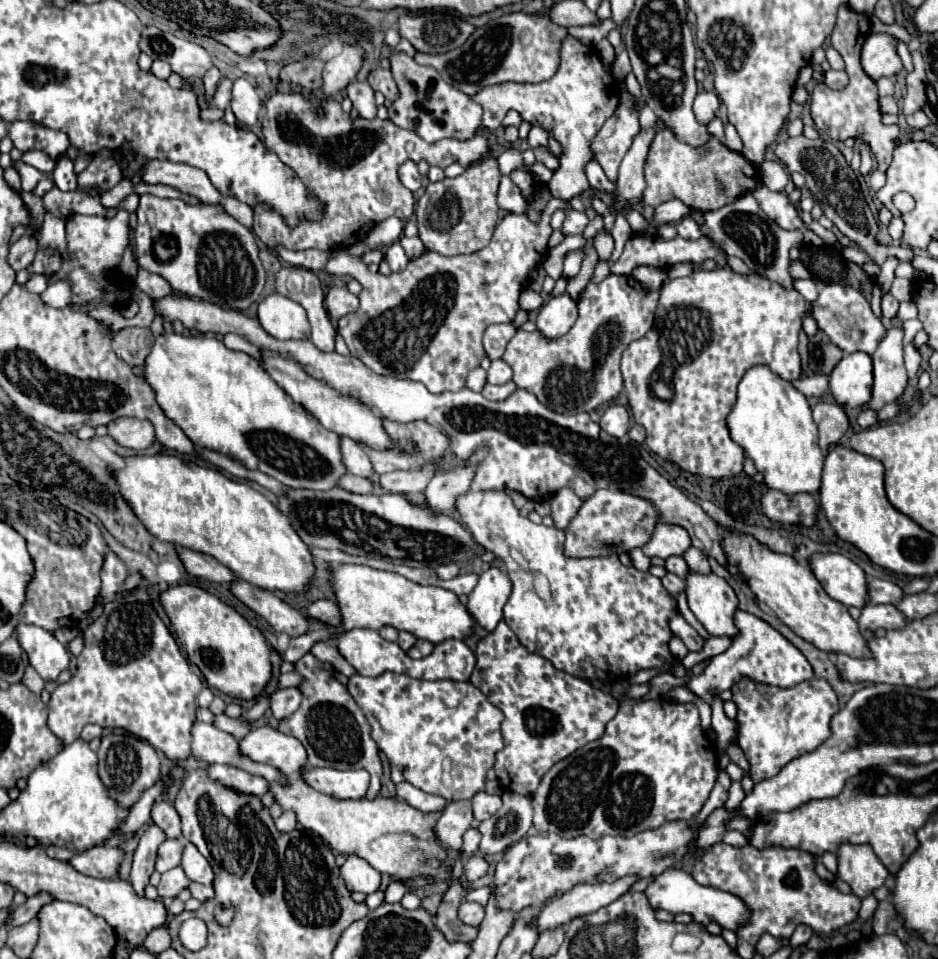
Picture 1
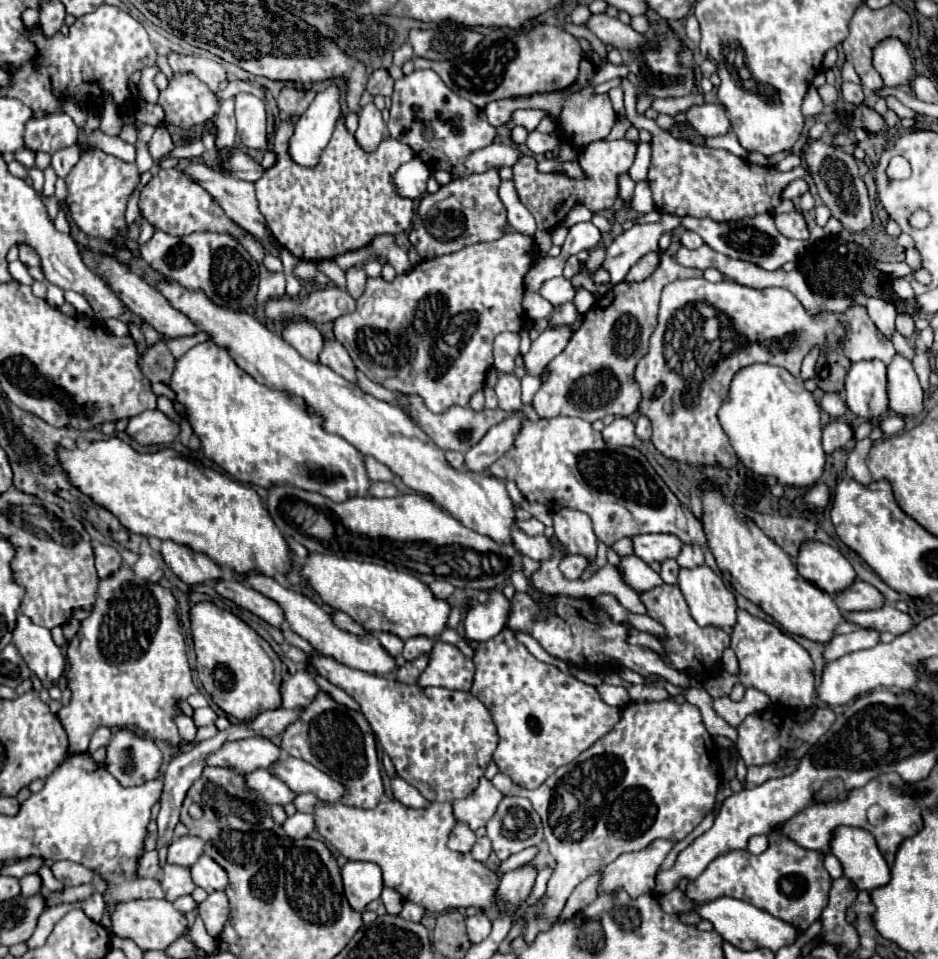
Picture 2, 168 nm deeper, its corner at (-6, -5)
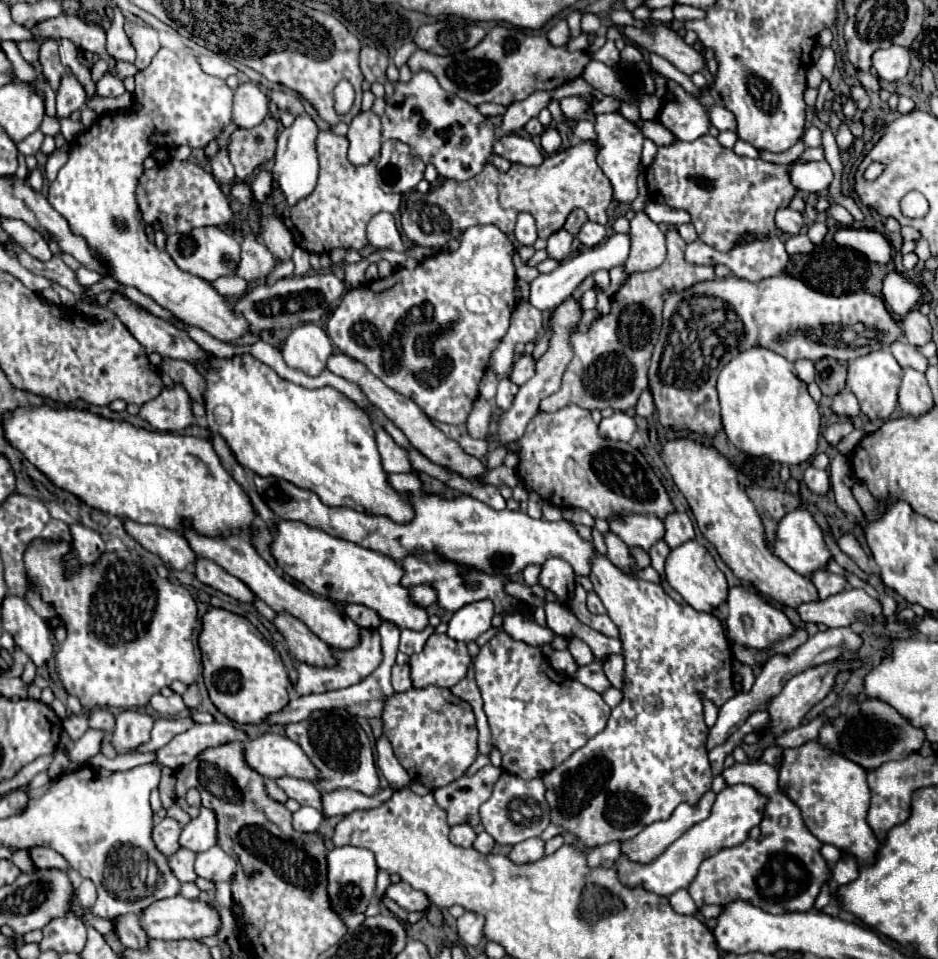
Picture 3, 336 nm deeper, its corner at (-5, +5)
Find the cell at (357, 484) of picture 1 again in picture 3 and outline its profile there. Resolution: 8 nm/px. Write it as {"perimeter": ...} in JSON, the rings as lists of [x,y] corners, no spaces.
{"perimeter":[[[407,472],[407,474],[389,474],[387,480],[389,480],[389,486],[393,490],[401,492],[401,494],[405,494],[405,492],[421,492],[421,480],[411,472]]]}

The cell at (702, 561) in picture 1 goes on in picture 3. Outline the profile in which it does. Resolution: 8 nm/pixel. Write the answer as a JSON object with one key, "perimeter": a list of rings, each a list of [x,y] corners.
{"perimeter":[[[673,512],[673,516],[665,518],[665,542],[669,548],[677,548],[689,540],[695,540],[693,522],[685,512]]]}

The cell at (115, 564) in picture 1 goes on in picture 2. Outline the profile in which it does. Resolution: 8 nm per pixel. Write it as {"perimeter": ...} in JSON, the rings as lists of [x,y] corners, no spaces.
{"perimeter":[[[98,542],[94,544],[94,566],[96,566],[100,578],[110,576],[114,570],[120,568],[120,564],[122,564],[122,558],[112,546],[98,544]]]}

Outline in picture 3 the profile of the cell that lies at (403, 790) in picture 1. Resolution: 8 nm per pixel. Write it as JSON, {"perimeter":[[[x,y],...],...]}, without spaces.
{"perimeter":[[[385,736],[377,740],[377,766],[379,766],[381,774],[387,778],[387,782],[391,784],[393,790],[403,790],[411,784],[411,778],[409,778],[407,770],[395,758],[395,754],[391,750],[391,744]]]}

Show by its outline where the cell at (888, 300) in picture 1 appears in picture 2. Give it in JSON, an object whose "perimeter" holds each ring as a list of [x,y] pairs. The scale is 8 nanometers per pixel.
{"perimeter":[[[898,314],[898,316],[896,316],[896,330],[898,330],[904,338],[914,336],[914,334],[916,334],[916,326],[914,326],[912,316],[908,316],[908,314]]]}

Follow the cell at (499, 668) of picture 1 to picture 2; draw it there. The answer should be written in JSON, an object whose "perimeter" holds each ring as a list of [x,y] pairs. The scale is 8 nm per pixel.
{"perimeter":[[[504,628],[498,636],[490,638],[488,642],[482,642],[482,644],[478,646],[478,650],[476,650],[476,654],[474,654],[474,664],[476,664],[476,674],[474,674],[474,684],[472,684],[470,694],[474,694],[474,696],[490,710],[492,722],[494,722],[496,732],[498,732],[498,746],[496,746],[496,750],[494,750],[494,762],[498,764],[498,768],[500,768],[502,774],[508,774],[508,776],[510,776],[516,784],[520,784],[522,788],[528,788],[528,790],[538,788],[546,778],[550,778],[550,774],[554,774],[554,770],[558,770],[558,768],[564,766],[564,764],[570,764],[580,752],[584,752],[584,750],[590,748],[596,740],[600,740],[604,734],[608,734],[608,732],[614,728],[614,724],[620,720],[620,710],[614,708],[614,706],[604,704],[604,702],[600,700],[600,696],[598,696],[598,692],[596,692],[594,686],[588,686],[588,684],[572,678],[570,674],[558,670],[558,668],[552,666],[552,664],[544,664],[544,662],[536,660],[536,658],[526,650],[526,646],[522,646],[522,644],[514,638],[514,632],[508,630],[508,628]]]}

